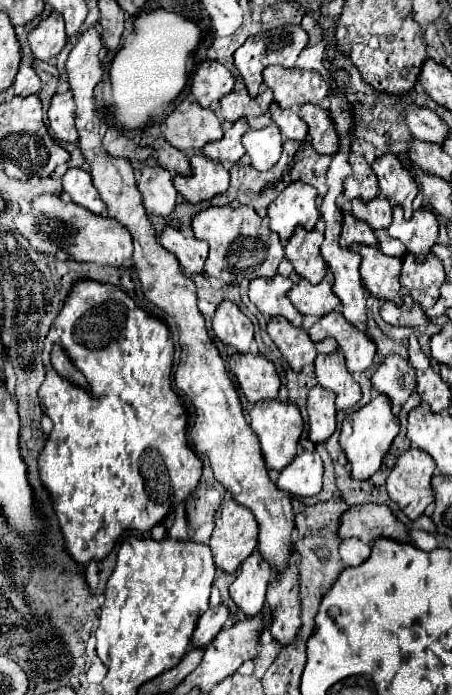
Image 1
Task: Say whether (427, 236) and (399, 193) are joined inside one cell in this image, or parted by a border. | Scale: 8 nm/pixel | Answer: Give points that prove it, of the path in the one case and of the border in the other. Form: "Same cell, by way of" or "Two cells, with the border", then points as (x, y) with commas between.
Two cells, with the border (392, 207), (398, 205), (398, 207), (403, 208), (404, 217), (406, 219), (411, 218), (414, 211)

